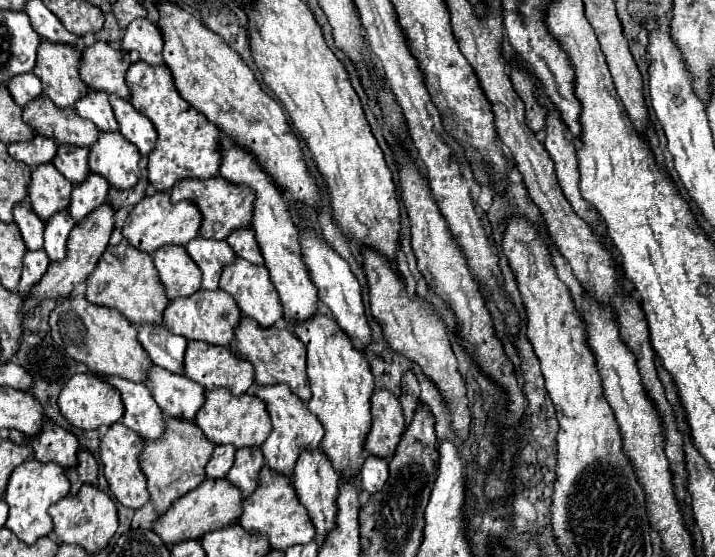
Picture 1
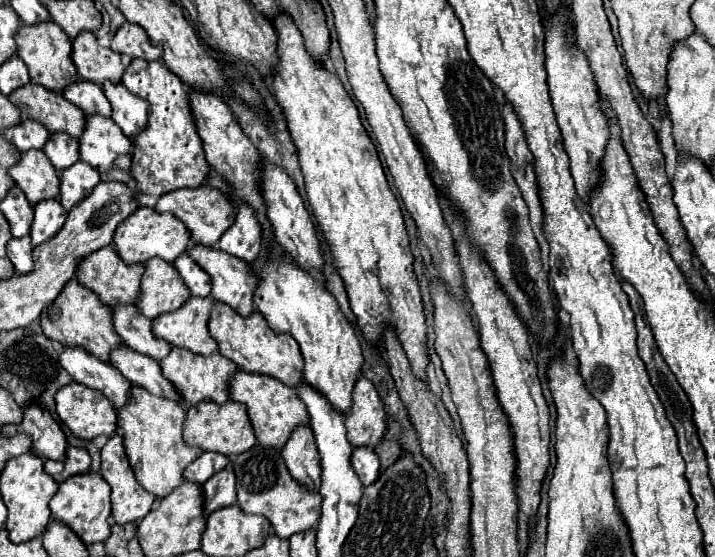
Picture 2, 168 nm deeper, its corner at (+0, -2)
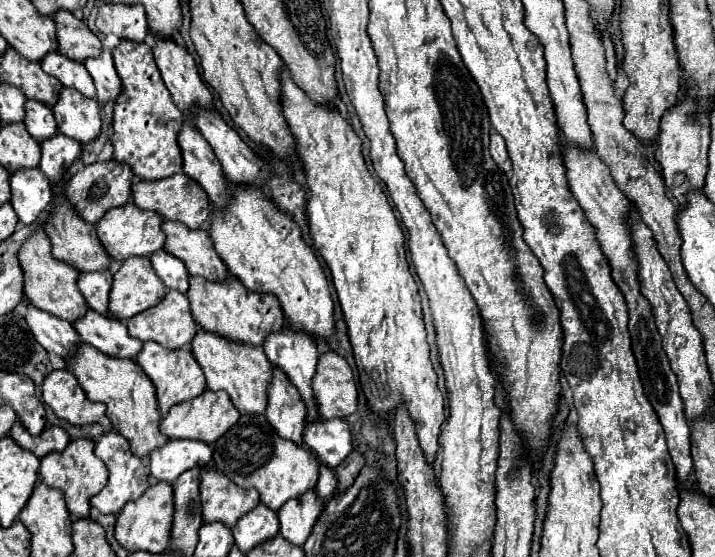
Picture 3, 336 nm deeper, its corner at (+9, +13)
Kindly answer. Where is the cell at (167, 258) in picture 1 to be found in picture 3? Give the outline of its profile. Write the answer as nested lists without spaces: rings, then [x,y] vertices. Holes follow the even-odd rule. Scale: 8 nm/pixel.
[[[128,257],[114,273],[110,291],[110,313],[116,319],[130,319],[140,311],[158,305],[168,287],[156,277],[148,257]]]

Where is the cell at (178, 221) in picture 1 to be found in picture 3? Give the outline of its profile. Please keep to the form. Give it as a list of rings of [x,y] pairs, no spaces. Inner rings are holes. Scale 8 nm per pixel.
[[[128,201],[122,207],[110,209],[104,215],[104,219],[100,219],[96,223],[96,233],[102,241],[102,245],[106,247],[106,251],[112,255],[112,259],[124,261],[134,255],[144,255],[144,257],[148,255],[150,257],[154,251],[162,249],[166,243],[166,235],[162,233],[162,223],[164,223],[164,219],[158,213],[142,211],[132,201]]]

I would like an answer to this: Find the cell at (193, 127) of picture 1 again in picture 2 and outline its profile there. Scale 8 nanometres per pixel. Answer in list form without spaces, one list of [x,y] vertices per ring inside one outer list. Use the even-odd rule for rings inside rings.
[[[135,58],[129,64],[123,74],[123,84],[129,88],[129,92],[149,102],[147,126],[133,138],[131,176],[135,178],[137,188],[159,198],[179,188],[201,186],[209,172],[209,164],[189,110],[189,88],[173,72],[169,72],[169,68],[165,68],[165,62],[149,62],[143,58]]]

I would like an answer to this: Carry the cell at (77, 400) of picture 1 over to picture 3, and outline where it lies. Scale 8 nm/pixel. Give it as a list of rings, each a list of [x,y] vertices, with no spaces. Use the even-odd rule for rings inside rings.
[[[68,369],[48,373],[42,383],[42,399],[60,419],[72,425],[96,423],[106,413],[106,405],[92,403],[80,387],[76,375]]]

